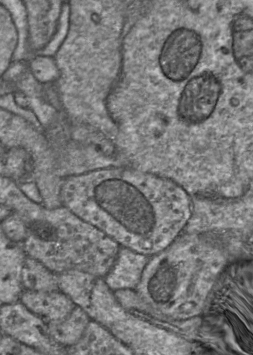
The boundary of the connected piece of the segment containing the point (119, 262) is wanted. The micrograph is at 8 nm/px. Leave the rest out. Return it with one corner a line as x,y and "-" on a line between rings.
120,247
117,259
105,276
104,281
112,290
131,289
135,291
149,258
126,247

